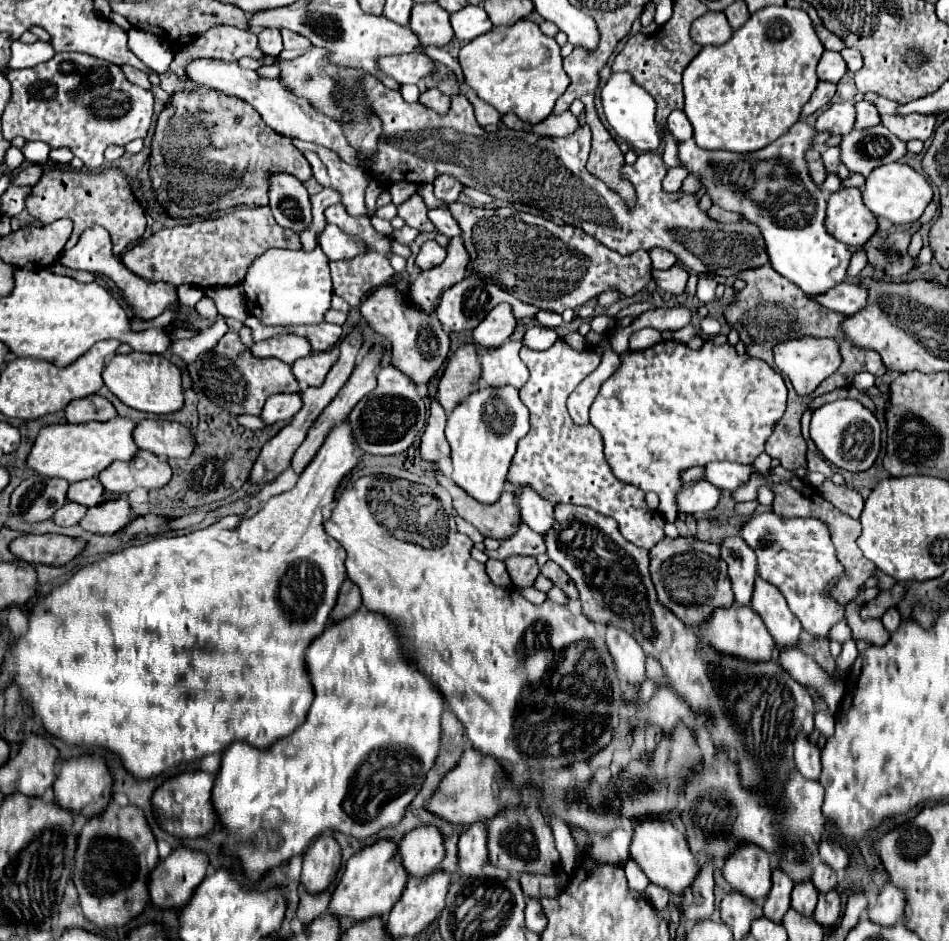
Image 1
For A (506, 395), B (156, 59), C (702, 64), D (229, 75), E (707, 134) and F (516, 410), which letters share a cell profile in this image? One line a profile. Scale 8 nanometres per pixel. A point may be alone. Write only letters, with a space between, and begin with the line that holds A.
A F
B
C E
D

